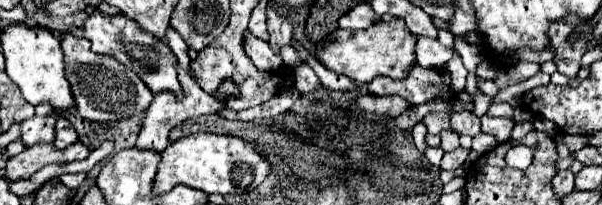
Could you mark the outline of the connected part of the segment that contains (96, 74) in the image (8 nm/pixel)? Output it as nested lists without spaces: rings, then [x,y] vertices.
[[[62,33],[60,45],[62,45],[62,53],[64,53],[66,79],[70,83],[72,95],[76,99],[76,111],[84,119],[114,121],[114,119],[126,119],[134,113],[146,111],[148,101],[152,101],[152,91],[132,69],[124,67],[110,55],[92,53],[90,43],[84,37],[74,37],[72,33]]]

